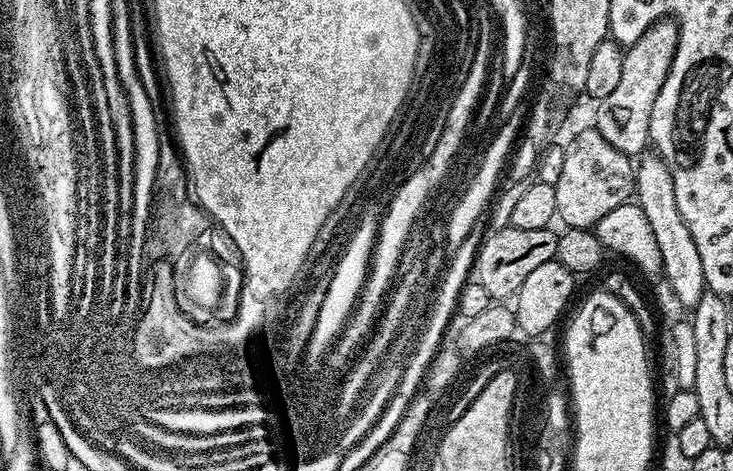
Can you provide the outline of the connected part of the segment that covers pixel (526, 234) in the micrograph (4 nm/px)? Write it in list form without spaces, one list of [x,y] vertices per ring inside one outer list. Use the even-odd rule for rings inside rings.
[[[512,225],[489,231],[490,234],[485,235],[481,241],[472,269],[476,282],[484,286],[488,296],[495,301],[511,299],[521,288],[528,274],[542,266],[542,262],[556,259],[558,236],[552,231],[551,227],[542,230],[518,230]]]

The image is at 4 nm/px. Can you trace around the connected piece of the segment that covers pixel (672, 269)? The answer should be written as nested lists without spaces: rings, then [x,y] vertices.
[[[648,150],[634,164],[634,200],[640,205],[642,214],[646,214],[650,222],[650,230],[654,230],[654,240],[658,242],[658,250],[662,250],[664,266],[663,277],[676,295],[676,300],[686,310],[692,310],[706,291],[702,274],[702,258],[698,258],[698,246],[694,246],[694,237],[686,222],[682,222],[682,213],[678,210],[678,202],[674,199],[674,178],[670,178],[670,170],[662,157],[655,151]]]

